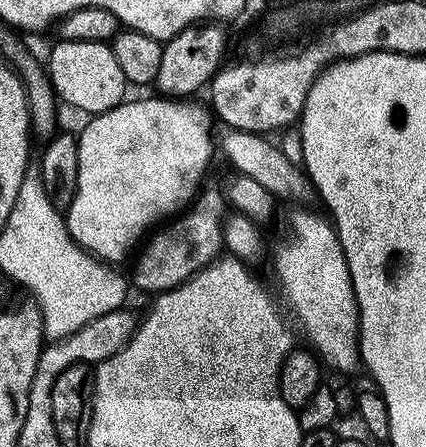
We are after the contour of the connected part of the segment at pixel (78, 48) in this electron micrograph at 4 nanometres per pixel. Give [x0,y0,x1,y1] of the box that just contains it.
[47,40,127,114]

